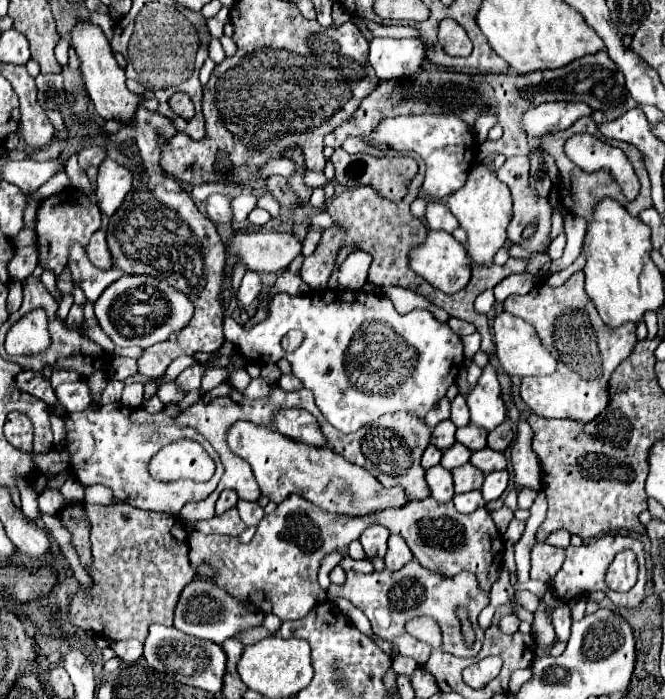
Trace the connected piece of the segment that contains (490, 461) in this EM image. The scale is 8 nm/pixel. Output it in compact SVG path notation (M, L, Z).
M484 447L480 451L474 451L470 457L470 463L480 469L484 475L492 471L502 471L506 467L506 459L500 451L492 451L490 447Z

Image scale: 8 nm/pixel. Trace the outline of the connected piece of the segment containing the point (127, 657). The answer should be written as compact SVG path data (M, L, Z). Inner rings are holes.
M126 639L126 641L110 641L110 647L114 653L124 661L124 663L134 663L142 655L142 643L136 639Z

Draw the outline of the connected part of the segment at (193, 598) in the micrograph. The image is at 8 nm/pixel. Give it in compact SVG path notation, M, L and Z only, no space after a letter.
M194 579L180 593L180 601L176 603L174 609L174 627L186 635L222 645L226 639L240 639L244 631L260 627L264 623L264 617L266 615L260 609L252 609L252 605L244 605L242 601L236 601L230 593L224 593L224 589L212 585L212 581Z

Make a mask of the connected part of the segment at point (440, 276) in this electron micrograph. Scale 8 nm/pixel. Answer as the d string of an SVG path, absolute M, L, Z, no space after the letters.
M430 229L424 243L418 245L416 249L412 249L408 261L410 261L410 269L414 269L416 275L420 275L428 283L432 283L436 289L440 289L444 293L456 293L456 291L464 289L470 281L472 261L466 255L468 253L466 253L464 245L460 245L450 233Z

